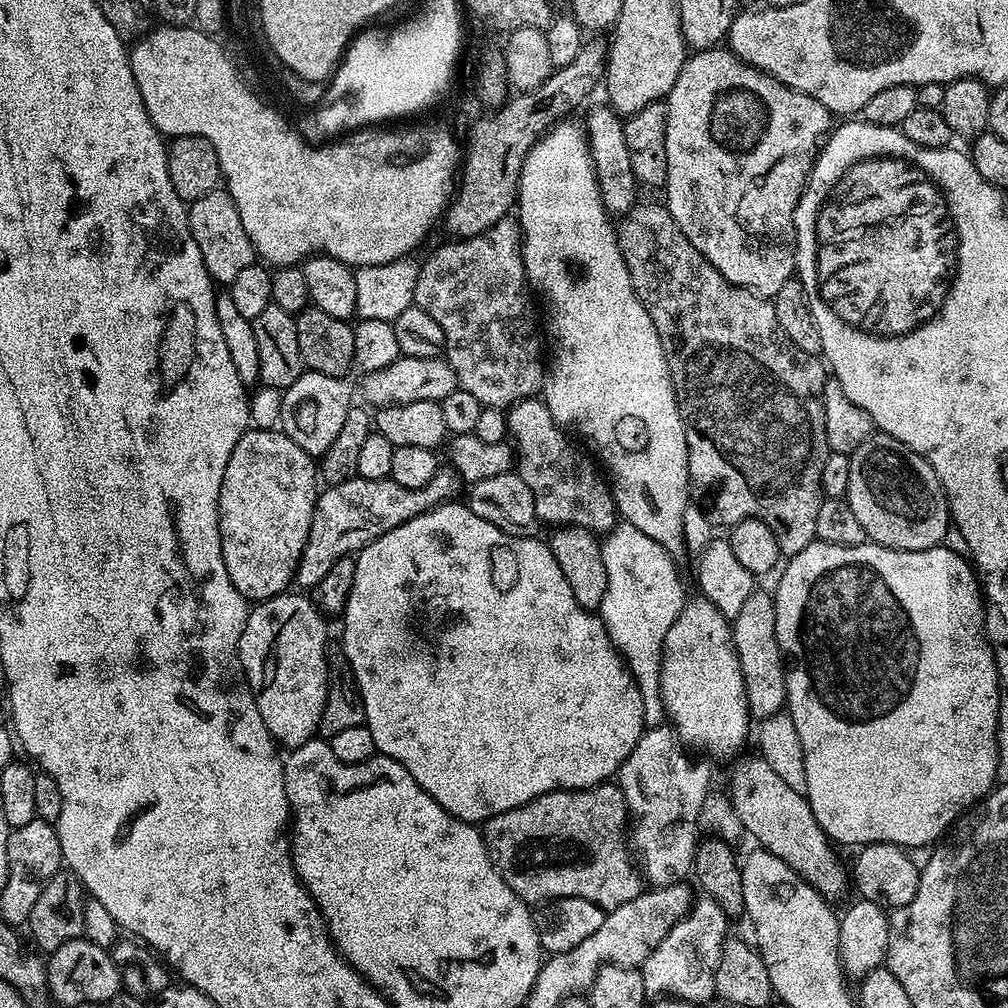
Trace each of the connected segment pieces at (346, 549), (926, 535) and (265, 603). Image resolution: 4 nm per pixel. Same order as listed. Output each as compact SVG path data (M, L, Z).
M451 470L436 472L434 478L418 490L398 486L398 482L394 482L390 478L387 480L361 480L357 478L325 487L316 497L316 509L312 515L310 534L306 538L306 546L302 550L300 564L296 568L295 583L297 585L300 583L302 587L308 588L304 590L315 589L316 584L322 582L322 578L326 578L330 566L334 566L334 562L339 556L359 553L360 549L366 547L371 540L376 540L382 534L402 526L402 522L410 522L410 518L418 518L418 514L429 512L430 509L437 508L439 504L455 501L459 497L456 495L459 494L460 488L462 492L462 481Z
M873 434L866 442L862 442L862 446L858 446L858 450L851 452L848 461L850 482L846 499L850 510L854 510L854 518L858 518L871 543L903 552L930 550L944 544L944 536L950 529L948 495L944 493L938 474L926 458L892 436Z
M281 594L269 600L261 600L249 611L242 638L238 642L238 654L244 667L244 676L256 699L258 714L262 714L262 722L266 722L266 730L277 745L284 747L285 744L285 749L291 750L317 735L328 693L330 641L328 628L324 625L325 617L315 603L309 597L307 600L304 596L288 595Z

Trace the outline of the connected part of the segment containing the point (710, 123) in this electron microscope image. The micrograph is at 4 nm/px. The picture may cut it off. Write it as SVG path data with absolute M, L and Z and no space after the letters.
M724 46L696 50L685 59L682 70L678 74L678 82L669 90L666 103L666 178L668 179L666 191L668 200L666 207L668 213L678 222L682 234L690 238L690 242L701 252L721 274L740 288L748 288L765 298L775 297L778 290L782 290L782 282L793 279L796 270L796 227L792 215L808 183L808 176L812 173L812 166L816 163L818 149L827 137L834 124L833 113L829 112L822 102L802 94L798 90L788 88L778 82L773 76L760 72L751 64L741 60L735 52Z

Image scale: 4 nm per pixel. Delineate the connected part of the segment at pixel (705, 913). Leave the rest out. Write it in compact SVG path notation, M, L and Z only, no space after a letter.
M707 898L697 899L689 908L688 915L682 917L670 930L670 934L666 934L666 938L662 938L659 946L645 958L642 965L645 993L652 998L667 994L679 1000L689 1000L694 1006L700 1006L708 999L713 999L716 996L716 962L722 954L725 940L730 936L728 923L730 917L722 906L718 906L718 902Z

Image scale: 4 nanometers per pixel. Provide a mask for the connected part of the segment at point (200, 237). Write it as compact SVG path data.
M217 190L206 194L206 198L191 201L187 209L192 237L194 242L198 242L198 250L202 250L202 262L217 285L232 285L239 272L246 270L246 266L257 263L256 248L250 242L245 227L242 226L238 206L229 192Z

